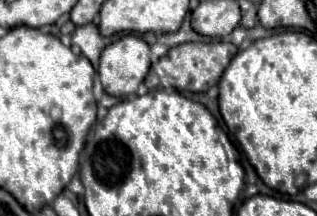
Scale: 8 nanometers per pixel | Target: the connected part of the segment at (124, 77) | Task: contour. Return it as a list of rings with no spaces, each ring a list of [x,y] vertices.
[[[124,36],[104,48],[98,76],[110,96],[130,96],[150,70],[150,46],[138,36]]]

